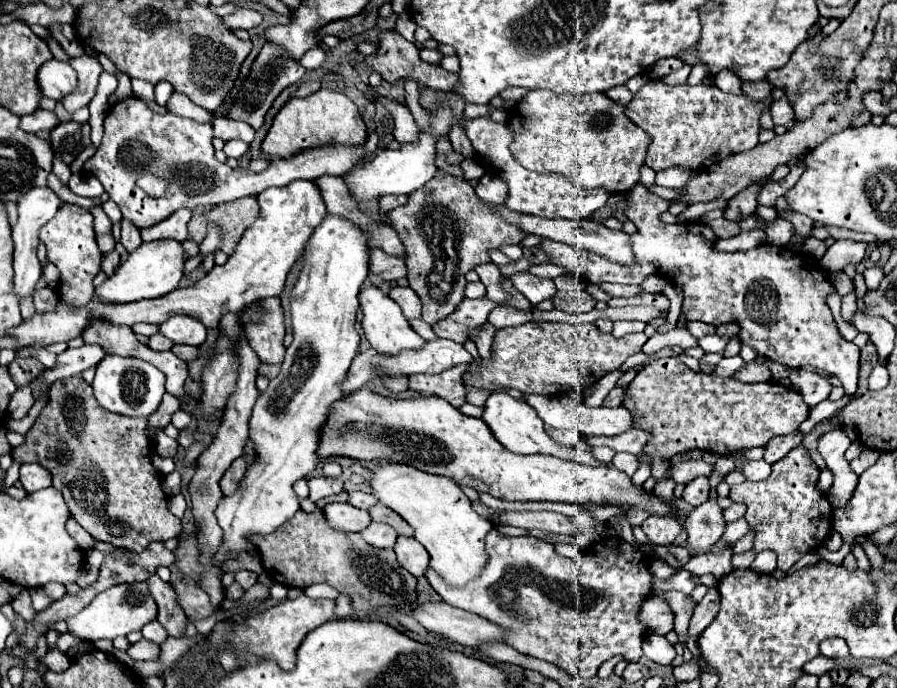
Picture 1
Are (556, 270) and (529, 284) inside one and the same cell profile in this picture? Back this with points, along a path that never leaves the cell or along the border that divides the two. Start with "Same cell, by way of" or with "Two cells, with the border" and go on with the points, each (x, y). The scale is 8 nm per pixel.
Two cells, with the border (529, 270), (534, 275), (536, 275), (536, 277), (550, 278), (554, 280)

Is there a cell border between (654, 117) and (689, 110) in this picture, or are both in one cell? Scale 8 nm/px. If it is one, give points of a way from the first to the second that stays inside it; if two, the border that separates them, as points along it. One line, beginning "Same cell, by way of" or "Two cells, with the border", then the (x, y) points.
Same cell, by way of (669, 107)

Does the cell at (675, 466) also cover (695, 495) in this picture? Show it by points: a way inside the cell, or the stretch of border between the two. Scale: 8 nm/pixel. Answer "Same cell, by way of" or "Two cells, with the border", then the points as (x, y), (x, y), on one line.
Two cells, with the border (686, 484), (692, 481), (692, 479), (698, 478), (699, 476), (709, 476)

